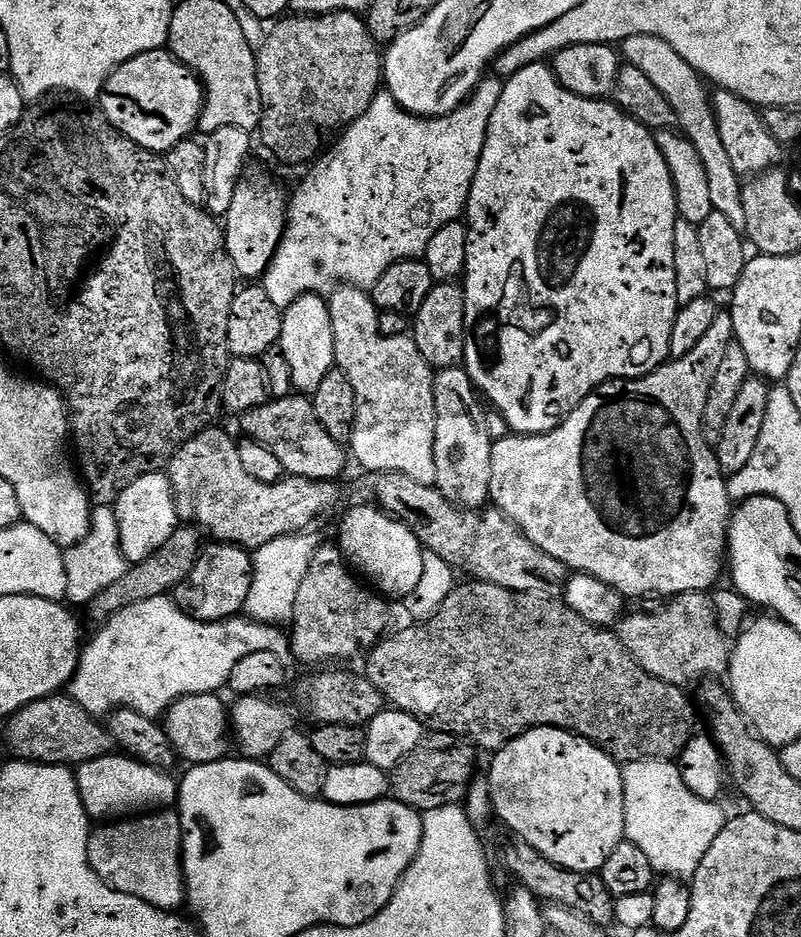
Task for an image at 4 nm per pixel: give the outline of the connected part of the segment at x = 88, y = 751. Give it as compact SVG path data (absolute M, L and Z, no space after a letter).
M57 694L47 696L41 700L30 702L22 710L18 710L7 721L8 748L13 752L16 760L28 760L32 764L62 764L65 766L79 766L90 762L94 758L111 756L114 752L112 736L107 727L97 717L91 716L71 695Z

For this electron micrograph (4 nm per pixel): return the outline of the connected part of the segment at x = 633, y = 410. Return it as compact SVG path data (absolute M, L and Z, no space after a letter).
M728 310L717 311L714 322L710 326L708 333L702 337L702 342L698 342L698 346L694 346L694 350L690 350L690 354L678 356L669 359L667 362L660 365L653 372L647 372L644 376L637 376L634 380L609 380L606 384L601 384L595 392L584 399L570 415L560 423L554 430L543 432L537 436L522 436L519 434L507 434L495 441L492 445L492 453L490 454L490 490L488 491L491 503L499 508L507 520L517 525L520 532L534 542L534 546L538 546L538 550L546 550L546 554L550 554L550 558L554 558L558 562L562 562L573 573L585 572L594 578L598 578L602 582L606 582L614 590L618 590L620 595L625 598L631 596L664 596L663 598L671 598L680 596L684 592L708 592L717 587L716 579L720 576L720 571L725 571L726 568L726 549L728 547L728 526L730 523L730 501L728 499L728 480L725 477L724 471L718 466L716 461L716 453L713 445L704 441L704 411L706 410L706 398L710 394L710 382L714 382L714 374L718 371L718 365L722 363L722 358L726 354L726 346L730 346L734 342L732 335L732 313Z

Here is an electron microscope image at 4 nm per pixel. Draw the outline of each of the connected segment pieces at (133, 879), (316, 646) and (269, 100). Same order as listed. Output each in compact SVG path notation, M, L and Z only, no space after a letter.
M161 810L93 827L88 838L88 861L94 874L114 890L142 898L155 908L176 912L186 904L181 846L179 811Z
M335 543L327 544L316 549L306 578L298 586L298 599L290 621L291 655L304 664L320 664L316 666L327 665L324 664L327 660L348 660L359 652L367 653L389 631L389 601L357 579Z
M327 12L321 16L301 16L299 14L280 18L267 29L262 46L256 53L256 69L258 70L258 90L262 93L262 118L258 136L264 139L264 144L284 164L304 164L315 161L321 155L320 136L327 134L331 128L339 129L341 126L353 124L359 116L366 114L370 102L374 102L377 92L382 88L382 73L384 62L381 45L368 30L367 23L354 12Z

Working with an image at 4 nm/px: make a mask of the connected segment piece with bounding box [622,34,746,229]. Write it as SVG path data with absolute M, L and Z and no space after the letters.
M634 34L634 38L626 38L622 45L622 60L624 64L638 66L638 70L642 70L642 74L646 74L650 82L654 82L654 87L661 92L662 98L670 102L679 131L692 143L706 170L712 210L723 214L729 222L734 222L736 228L743 229L746 216L740 209L741 185L738 183L734 166L730 166L726 146L722 146L716 116L712 113L712 97L705 81L690 65L682 62L682 58L674 54L670 42L662 42L662 38L650 38L646 34Z

